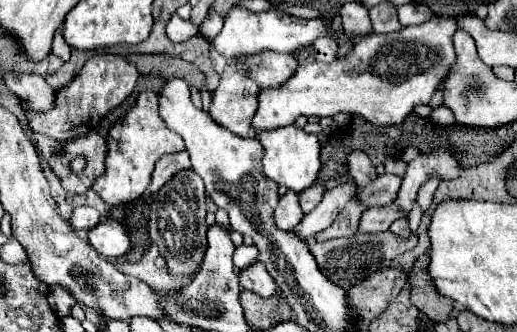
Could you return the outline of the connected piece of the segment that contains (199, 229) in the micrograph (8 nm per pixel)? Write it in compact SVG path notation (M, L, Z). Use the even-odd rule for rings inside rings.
M183 169L181 173L173 175L151 201L151 217L149 217L149 237L159 247L159 255L165 259L165 267L171 277L185 277L193 279L197 273L207 245L207 195L201 177L193 169Z

